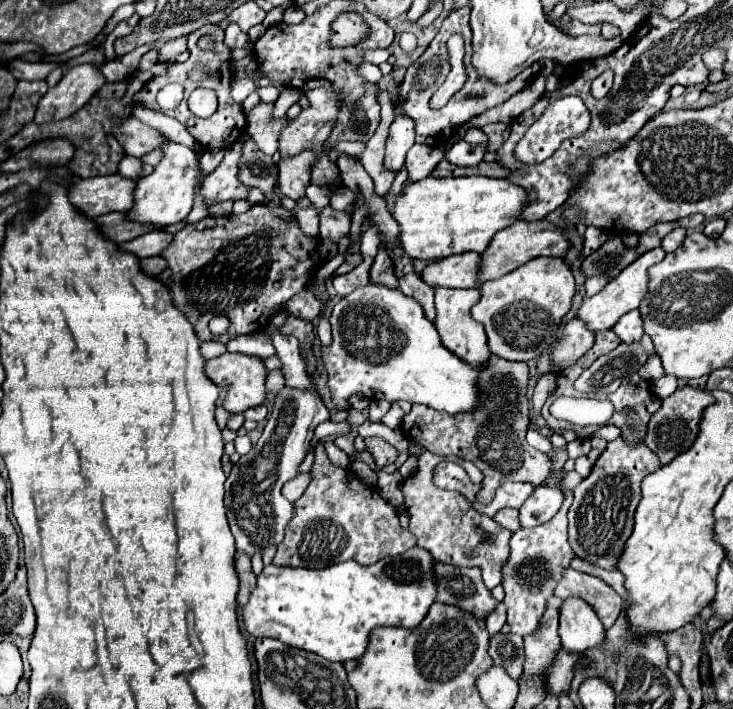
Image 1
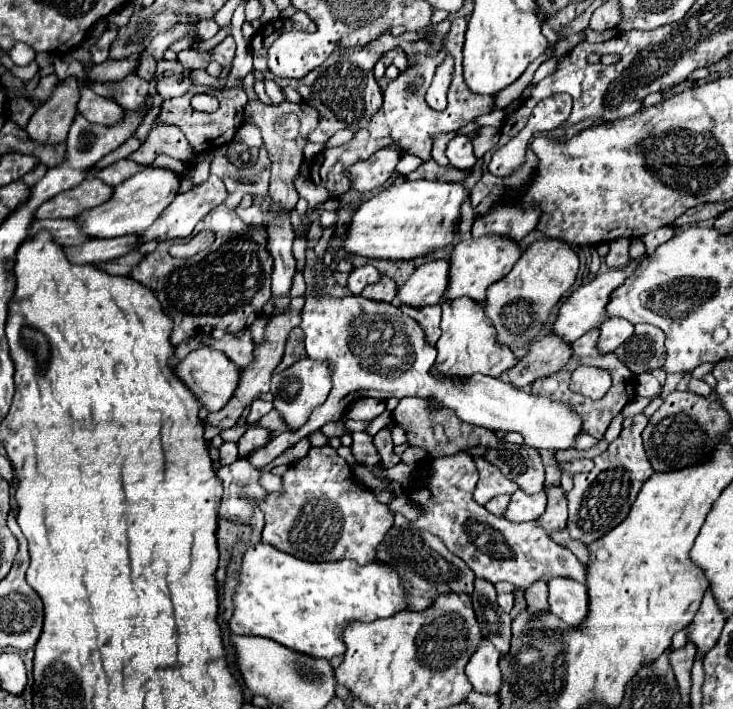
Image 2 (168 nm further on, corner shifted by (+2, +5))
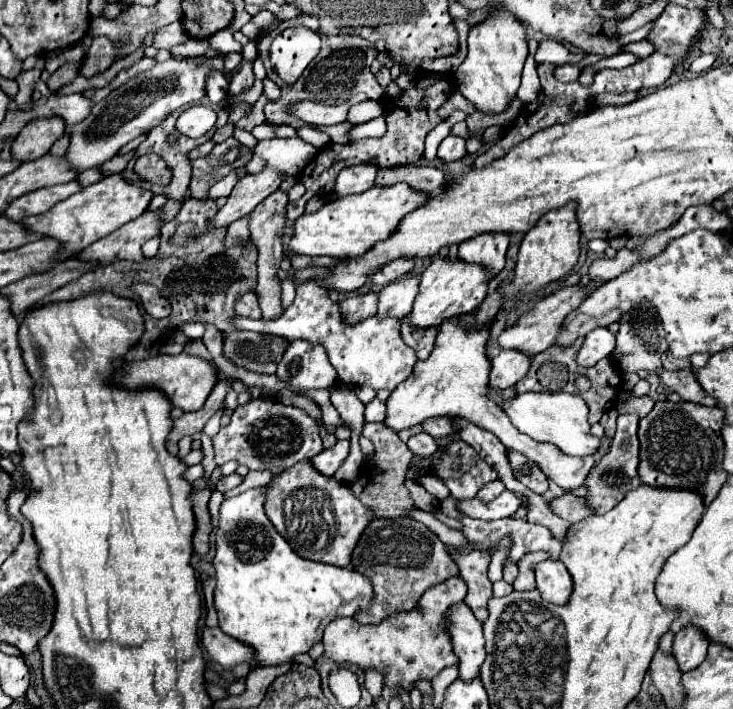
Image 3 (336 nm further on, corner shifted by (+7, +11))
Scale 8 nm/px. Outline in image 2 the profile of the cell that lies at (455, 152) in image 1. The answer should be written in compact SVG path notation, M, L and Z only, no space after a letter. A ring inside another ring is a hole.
M457 136L457 138L453 138L453 140L449 142L445 154L447 154L451 166L457 168L457 170L469 170L469 168L473 168L473 164L477 162L477 160L475 160L475 154L473 154L473 146L471 146L471 142L469 142L467 136Z

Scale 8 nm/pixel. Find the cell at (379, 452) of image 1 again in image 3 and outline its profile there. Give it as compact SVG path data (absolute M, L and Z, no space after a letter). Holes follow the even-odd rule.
M338 440L336 446L322 450L312 458L312 464L316 470L320 470L324 476L334 476L334 472L346 462L350 454L350 440Z

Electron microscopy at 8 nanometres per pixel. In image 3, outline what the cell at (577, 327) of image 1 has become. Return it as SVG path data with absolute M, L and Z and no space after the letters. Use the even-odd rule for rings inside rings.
M502 350L492 360L492 372L490 372L490 388L494 390L506 390L512 388L518 380L522 380L528 374L532 356L524 356L516 350Z

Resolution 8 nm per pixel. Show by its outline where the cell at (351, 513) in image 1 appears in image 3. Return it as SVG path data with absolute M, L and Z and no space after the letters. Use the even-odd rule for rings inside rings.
M302 460L292 468L280 472L264 490L266 516L274 528L284 536L290 548L308 560L326 562L334 566L348 566L352 548L370 524L372 510L360 504L348 484L340 484L312 468L310 460Z

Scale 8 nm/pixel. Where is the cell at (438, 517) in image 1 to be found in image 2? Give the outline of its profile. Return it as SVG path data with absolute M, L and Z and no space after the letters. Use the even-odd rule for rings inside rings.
M469 454L429 458L419 474L419 486L409 494L423 510L423 516L415 522L415 526L439 536L445 546L473 570L475 576L489 582L505 580L525 590L529 582L549 582L549 578L565 576L585 584L583 564L573 552L555 544L537 520L515 524L489 514L483 506L473 502L475 482L477 468Z

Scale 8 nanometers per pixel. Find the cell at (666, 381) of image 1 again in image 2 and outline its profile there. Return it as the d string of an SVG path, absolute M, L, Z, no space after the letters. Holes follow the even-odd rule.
M645 372L645 374L637 376L637 394L643 396L643 398L655 398L655 396L659 396L661 394L659 380L651 372Z

